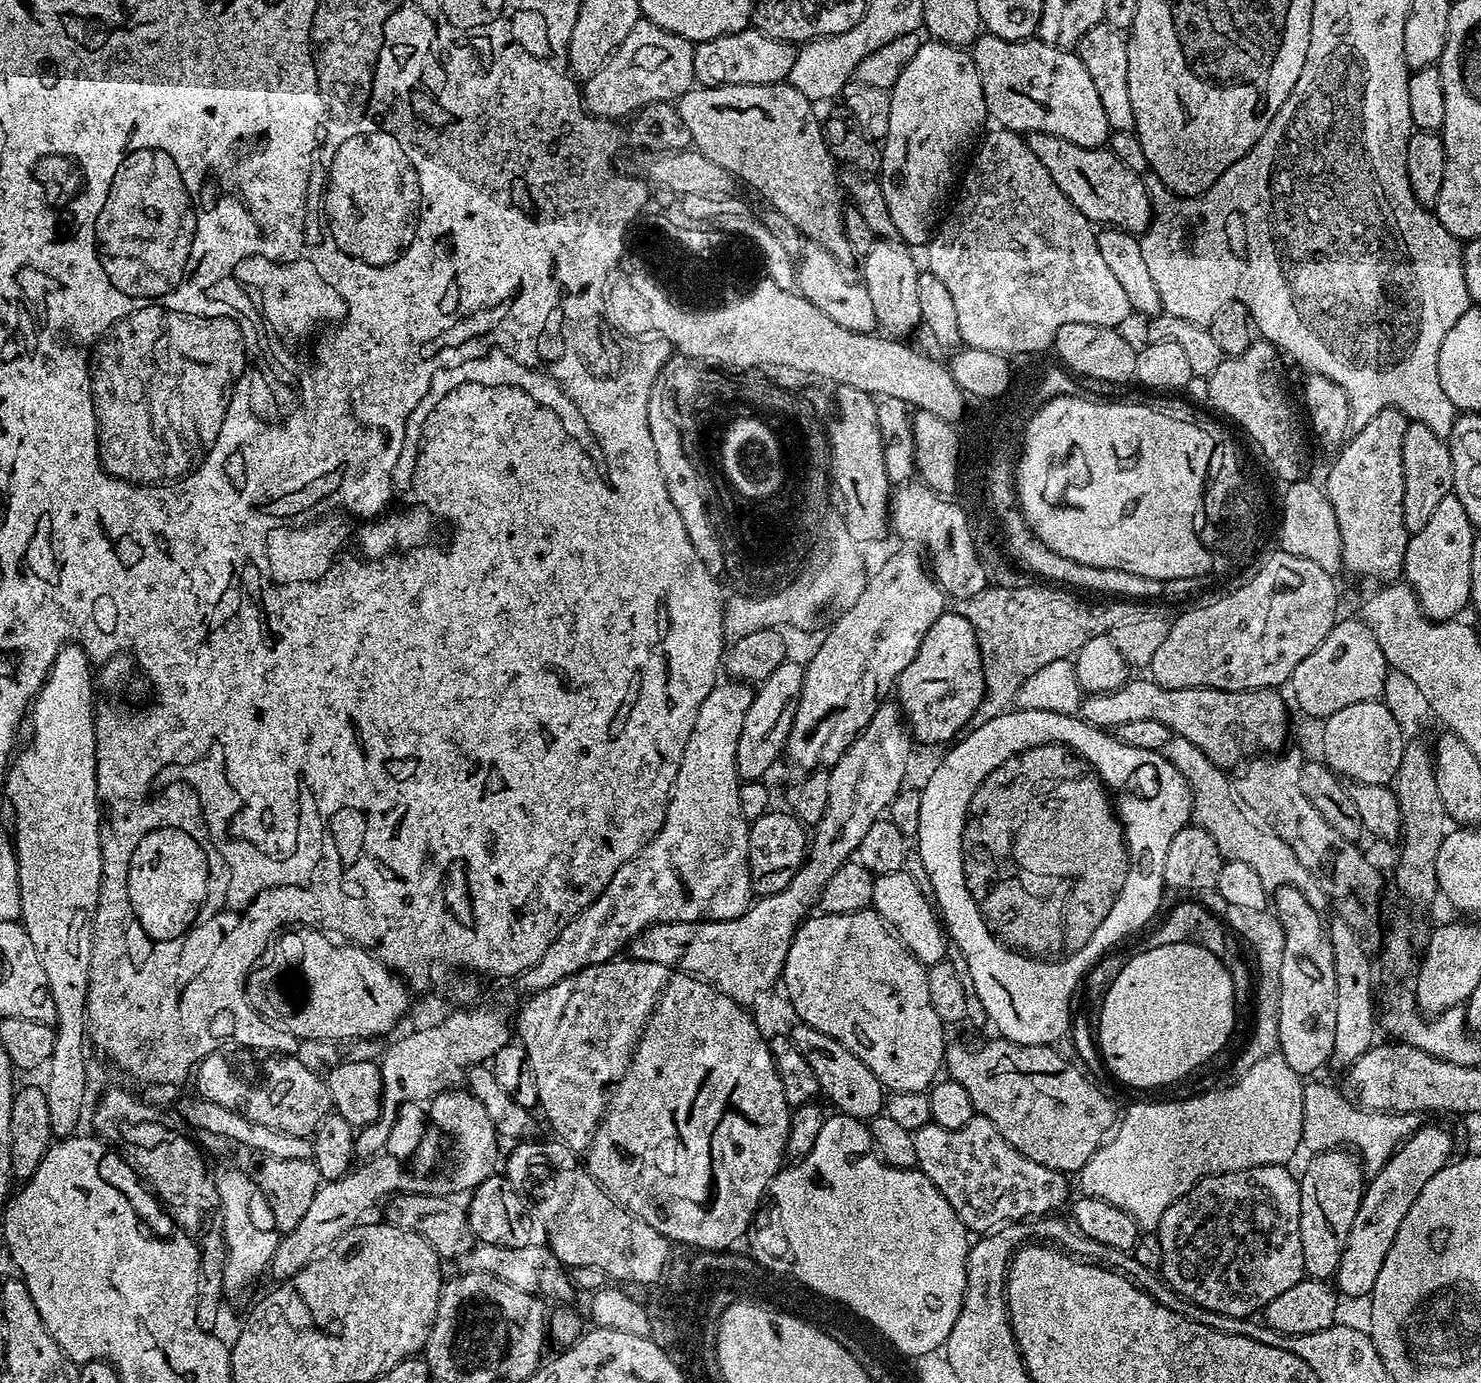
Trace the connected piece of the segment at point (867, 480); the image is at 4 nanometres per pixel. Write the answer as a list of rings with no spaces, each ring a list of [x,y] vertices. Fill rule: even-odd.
[[[839,385],[836,391],[836,421],[830,424],[831,479],[843,500],[846,526],[859,542],[876,540],[890,528],[890,477],[884,463],[886,441],[880,435],[877,401],[866,390]]]

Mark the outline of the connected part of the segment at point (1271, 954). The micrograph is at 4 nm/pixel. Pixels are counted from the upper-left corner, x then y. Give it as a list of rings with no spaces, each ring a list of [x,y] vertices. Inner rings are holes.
[[[1227,906],[1226,924],[1229,929],[1242,941],[1243,947],[1250,953],[1254,965],[1254,987],[1256,999],[1256,1021],[1252,1024],[1252,1033],[1248,1036],[1248,1045],[1241,1050],[1233,1062],[1232,1068],[1237,1077],[1244,1076],[1254,1062],[1262,1062],[1262,1058],[1277,1055],[1280,1046],[1280,987],[1282,986],[1282,958],[1286,950],[1286,930],[1280,917],[1271,907],[1254,910],[1243,906]]]

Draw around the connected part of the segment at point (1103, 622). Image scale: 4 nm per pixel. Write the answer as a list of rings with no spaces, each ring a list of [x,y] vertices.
[[[1024,584],[1021,588],[989,586],[967,601],[966,615],[972,623],[984,663],[984,697],[972,715],[972,728],[1002,715],[1015,701],[1020,681],[1050,662],[1069,659],[1074,650],[1090,642],[1090,638],[1111,633],[1120,619],[1137,607],[1135,603],[1116,598],[1095,608],[1075,591],[1036,584]]]

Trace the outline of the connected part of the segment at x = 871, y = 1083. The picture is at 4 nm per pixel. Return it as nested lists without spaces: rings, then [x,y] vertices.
[[[800,1022],[795,1025],[797,1028],[790,1032],[792,1047],[810,1062],[810,1070],[814,1070],[814,1078],[818,1078],[821,1093],[826,1097],[827,1103],[833,1104],[837,1113],[852,1116],[857,1122],[870,1122],[875,1116],[881,1115],[884,1111],[886,1089],[878,1082],[878,1078],[847,1048],[841,1040],[830,1038],[830,1034],[822,1034],[822,1030],[814,1030],[814,1026]]]

